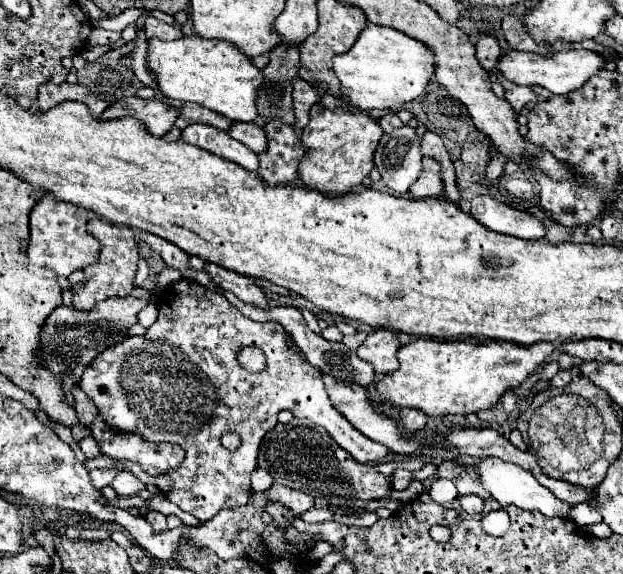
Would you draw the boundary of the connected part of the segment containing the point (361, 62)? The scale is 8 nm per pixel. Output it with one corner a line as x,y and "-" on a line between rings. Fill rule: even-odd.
368,24
356,44
334,58
334,72
342,84
346,102
360,110
400,110
406,102
422,96
434,76
434,52
420,40
406,36
394,28

